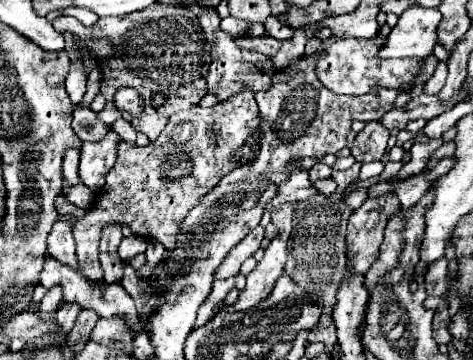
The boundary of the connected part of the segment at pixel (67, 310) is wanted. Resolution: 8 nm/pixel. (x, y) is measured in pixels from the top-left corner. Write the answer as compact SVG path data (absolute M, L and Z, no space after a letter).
M65 302L65 304L57 310L55 320L57 320L57 324L61 324L61 332L67 334L67 332L73 328L79 312L81 312L81 306L75 304L75 302Z

